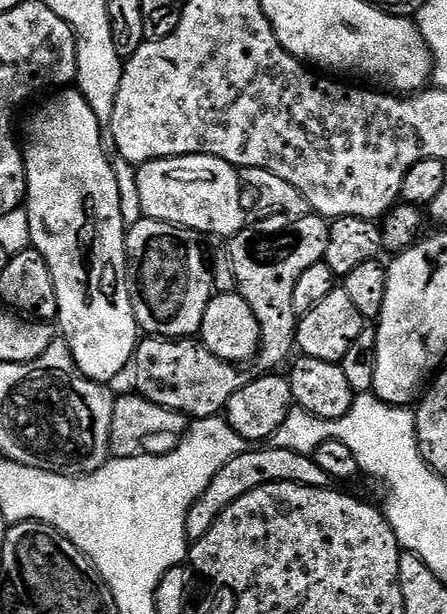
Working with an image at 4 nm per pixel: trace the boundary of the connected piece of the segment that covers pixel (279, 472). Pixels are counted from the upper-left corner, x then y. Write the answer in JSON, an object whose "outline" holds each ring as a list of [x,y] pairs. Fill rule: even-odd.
{"outline":[[[251,447],[243,455],[235,455],[235,459],[231,459],[231,463],[227,463],[223,471],[219,471],[219,475],[211,479],[211,483],[207,483],[207,491],[203,491],[203,495],[199,495],[195,503],[191,503],[191,511],[187,511],[187,523],[185,524],[186,538],[190,542],[203,539],[203,535],[211,531],[215,518],[224,509],[231,507],[235,499],[243,499],[243,495],[247,495],[247,491],[255,491],[255,487],[263,487],[267,483],[279,483],[280,481],[316,489],[328,489],[331,485],[331,478],[314,463],[312,456],[286,449]]]}

